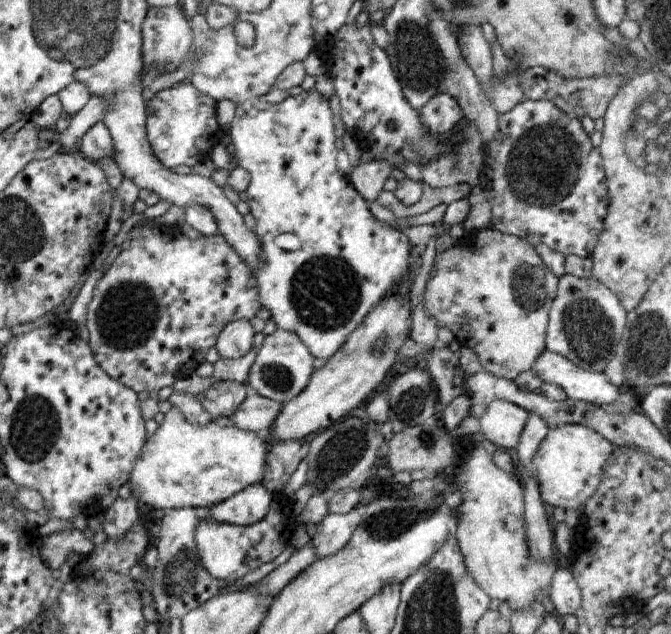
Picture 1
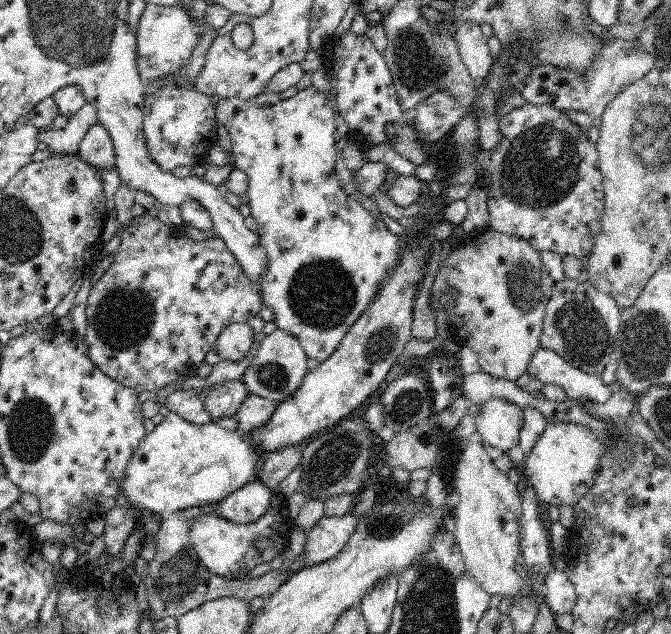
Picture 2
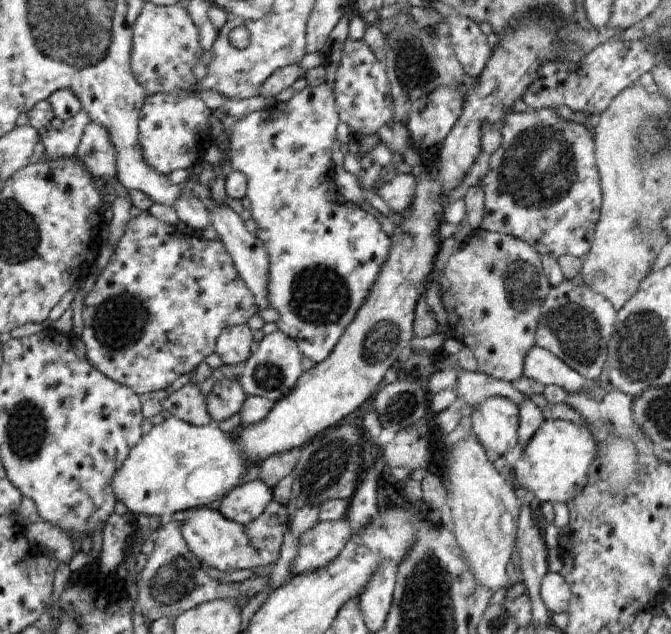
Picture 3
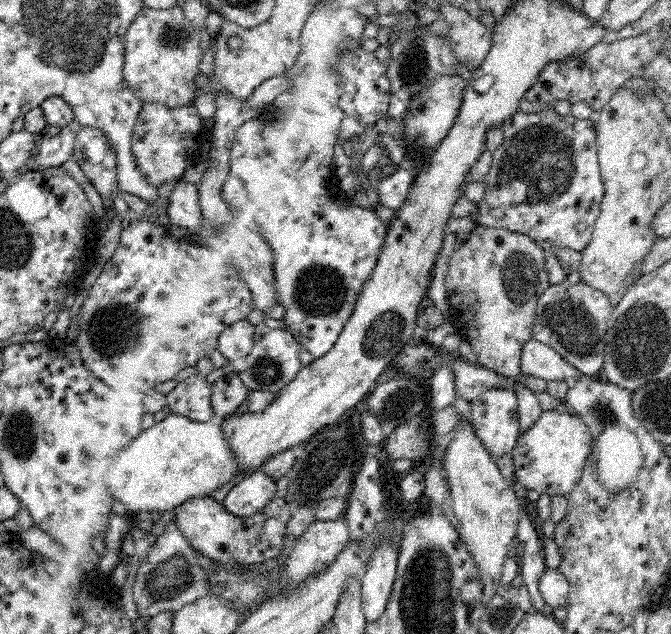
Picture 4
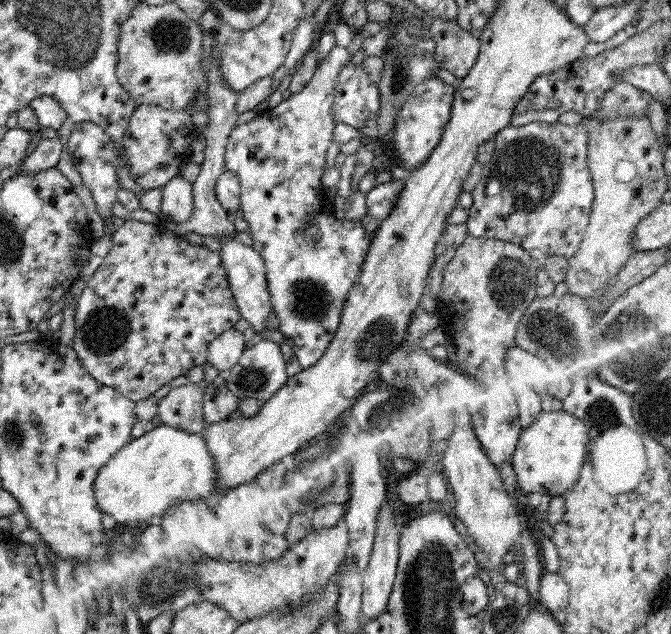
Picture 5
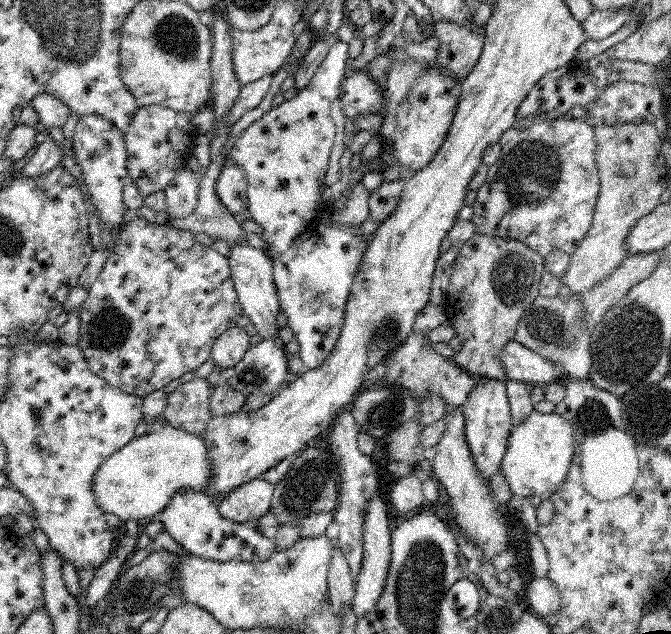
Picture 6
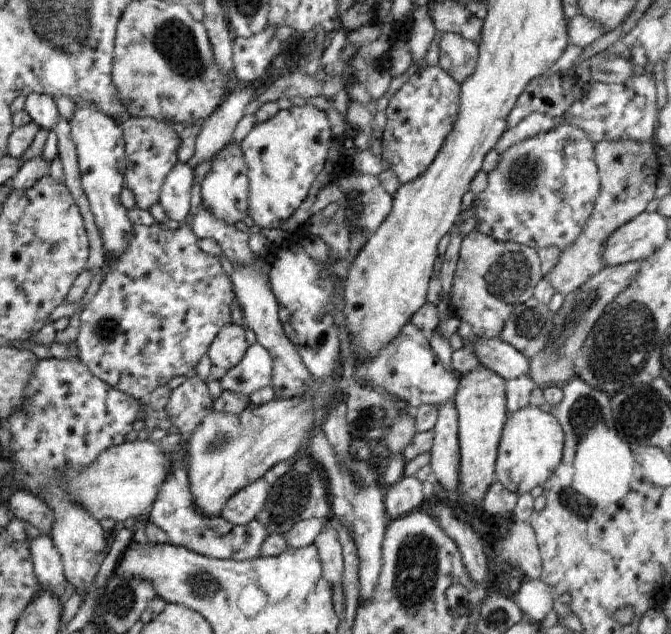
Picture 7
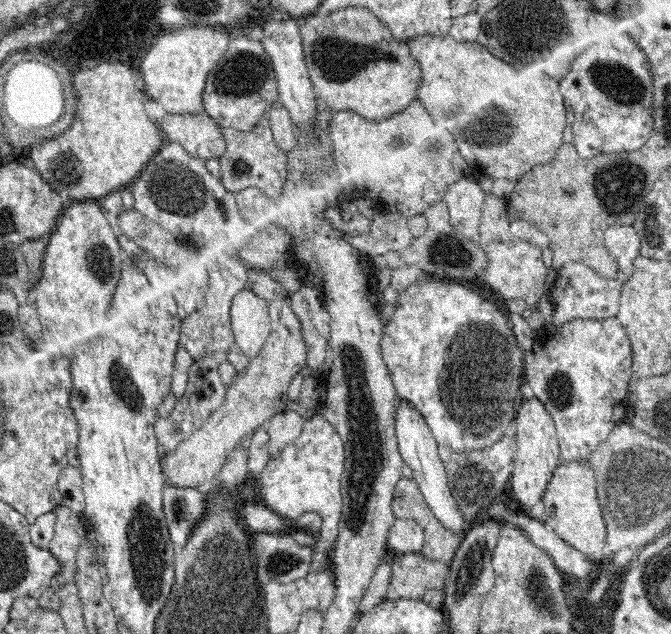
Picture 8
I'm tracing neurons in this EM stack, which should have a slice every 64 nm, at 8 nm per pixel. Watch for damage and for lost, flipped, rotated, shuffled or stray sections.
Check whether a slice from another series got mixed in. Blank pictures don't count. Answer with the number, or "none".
8

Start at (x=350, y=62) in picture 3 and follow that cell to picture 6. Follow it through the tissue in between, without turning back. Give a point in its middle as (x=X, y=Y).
(x=359, y=95)

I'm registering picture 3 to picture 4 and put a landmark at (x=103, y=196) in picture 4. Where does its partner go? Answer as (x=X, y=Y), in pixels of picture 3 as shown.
(x=106, y=191)

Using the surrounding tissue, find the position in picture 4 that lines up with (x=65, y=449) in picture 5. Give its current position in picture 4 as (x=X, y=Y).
(x=69, y=451)

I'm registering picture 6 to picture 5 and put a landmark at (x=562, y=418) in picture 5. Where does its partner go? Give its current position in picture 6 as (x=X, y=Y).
(x=556, y=421)

